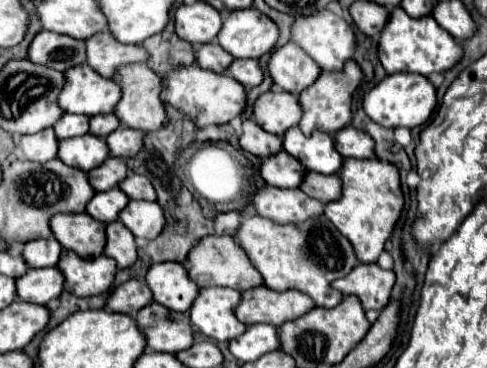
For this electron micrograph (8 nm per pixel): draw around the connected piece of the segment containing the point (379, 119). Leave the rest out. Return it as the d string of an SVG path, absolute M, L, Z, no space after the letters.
M394 73L388 75L382 83L378 83L370 93L364 95L364 111L366 115L376 121L382 127L418 127L424 125L434 107L436 107L438 99L436 99L436 89L434 85L424 77L424 75L416 75L416 73Z

